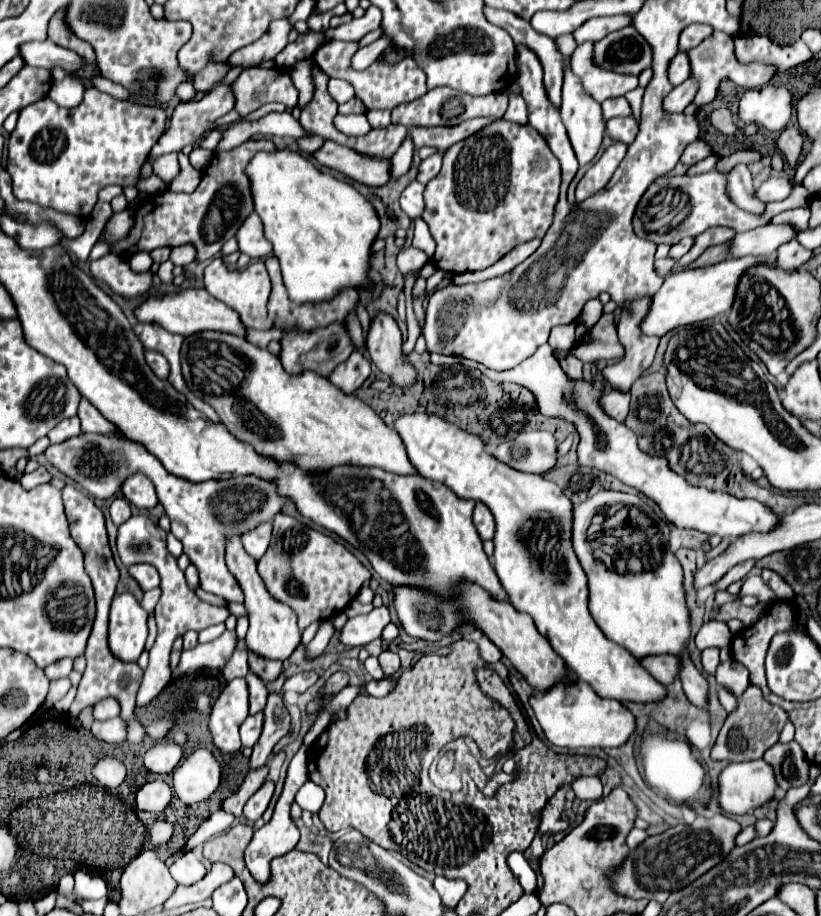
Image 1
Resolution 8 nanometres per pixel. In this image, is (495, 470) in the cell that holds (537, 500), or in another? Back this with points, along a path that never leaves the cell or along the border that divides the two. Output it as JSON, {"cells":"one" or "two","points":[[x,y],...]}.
{"cells":"one","points":[[514,489]]}

